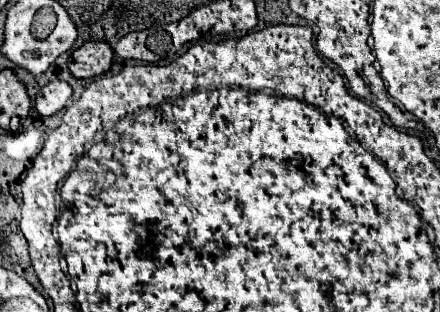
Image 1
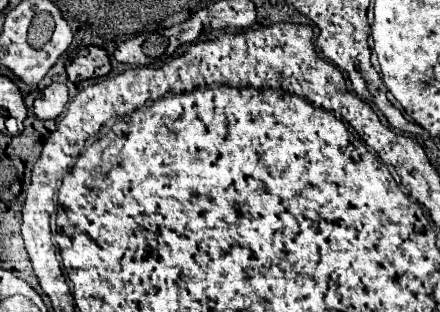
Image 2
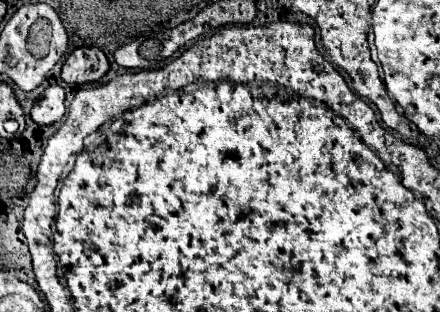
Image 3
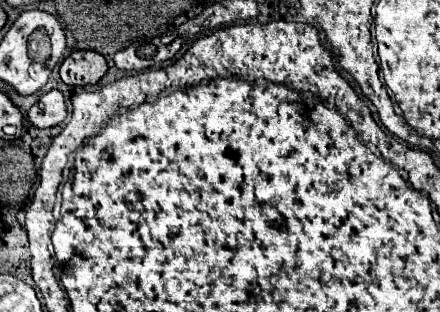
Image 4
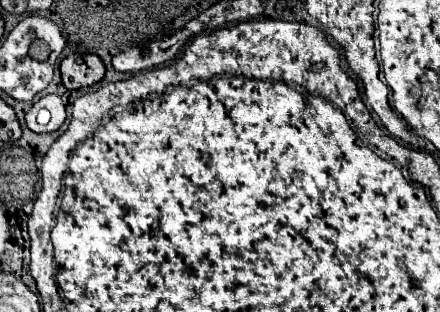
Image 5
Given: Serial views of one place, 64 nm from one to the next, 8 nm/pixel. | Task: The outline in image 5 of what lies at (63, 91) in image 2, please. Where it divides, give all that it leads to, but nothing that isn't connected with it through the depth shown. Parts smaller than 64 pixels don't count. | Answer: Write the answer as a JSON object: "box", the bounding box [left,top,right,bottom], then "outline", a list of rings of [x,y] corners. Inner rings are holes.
{"box":[26,94,66,132],"outline":[[[56,94],[42,96],[28,112],[26,112],[26,124],[34,132],[52,132],[62,126],[66,120],[64,102]]]}

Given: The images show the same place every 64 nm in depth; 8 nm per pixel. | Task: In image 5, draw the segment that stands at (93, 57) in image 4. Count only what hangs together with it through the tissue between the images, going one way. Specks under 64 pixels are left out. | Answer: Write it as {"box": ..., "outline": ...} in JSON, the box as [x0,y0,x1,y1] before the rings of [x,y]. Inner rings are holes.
{"box":[60,54,106,90],"outline":[[[86,54],[82,62],[76,56],[66,56],[60,64],[62,82],[68,90],[92,86],[104,78],[104,72],[106,72],[106,66],[96,54]]]}

